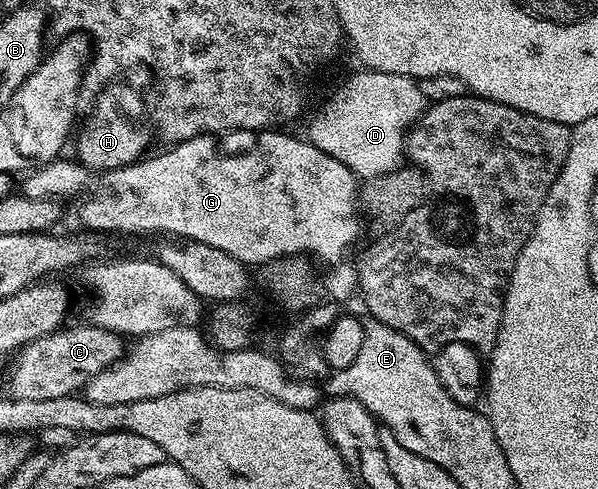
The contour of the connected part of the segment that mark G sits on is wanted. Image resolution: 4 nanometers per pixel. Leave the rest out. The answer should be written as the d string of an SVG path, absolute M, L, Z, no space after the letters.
M266 129L256 136L257 139L253 143L253 147L249 147L246 151L241 151L238 155L224 155L217 148L216 138L213 135L196 135L190 139L185 139L182 143L174 143L168 149L169 151L161 151L158 155L150 154L148 157L142 158L135 163L129 163L125 167L116 167L113 171L103 171L94 173L88 167L84 167L82 163L74 161L72 158L58 157L52 163L43 163L34 166L28 172L29 176L25 179L25 187L23 193L32 199L56 199L58 201L66 201L72 195L85 196L81 199L81 219L86 223L92 232L97 231L170 231L170 236L176 237L181 241L192 241L194 243L202 243L203 245L211 245L215 249L223 249L223 253L227 253L231 257L235 257L240 263L246 265L269 264L275 259L283 258L287 255L309 256L314 255L321 263L326 263L329 268L325 271L325 291L330 300L342 301L341 299L349 299L358 294L357 285L357 269L352 262L341 263L345 259L345 250L356 241L361 235L361 219L357 216L359 211L359 180L356 175L351 173L351 169L347 169L347 165L343 165L343 161L335 161L335 157L331 157L327 153L323 153L323 149L315 149L315 145L311 145L308 138L301 137L296 139L293 135L284 135L281 129Z

